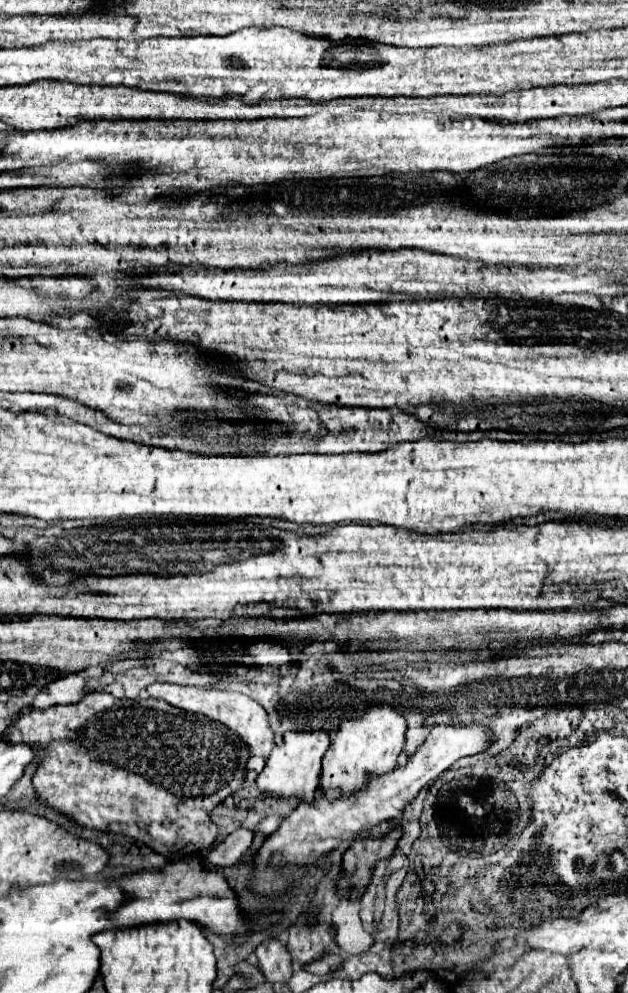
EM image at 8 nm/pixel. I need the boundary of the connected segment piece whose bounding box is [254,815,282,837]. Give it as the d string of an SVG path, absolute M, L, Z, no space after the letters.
M270 815L270 817L266 817L266 819L258 825L258 829L256 829L254 833L266 837L266 835L270 835L270 833L274 833L274 831L278 829L280 821L282 821L282 817L278 817L278 815Z

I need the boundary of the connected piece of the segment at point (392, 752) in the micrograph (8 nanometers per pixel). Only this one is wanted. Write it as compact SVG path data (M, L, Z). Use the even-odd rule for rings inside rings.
M374 705L360 719L344 721L340 731L332 735L332 745L322 759L320 791L328 797L344 797L358 793L372 775L386 775L398 765L398 755L404 749L406 721L390 705Z

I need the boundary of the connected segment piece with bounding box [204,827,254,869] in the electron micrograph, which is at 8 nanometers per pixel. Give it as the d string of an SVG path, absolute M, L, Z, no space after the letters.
M244 827L236 829L204 857L204 867L212 869L212 867L236 865L242 859L242 855L248 851L252 837L254 837L254 833L250 829L244 829Z

